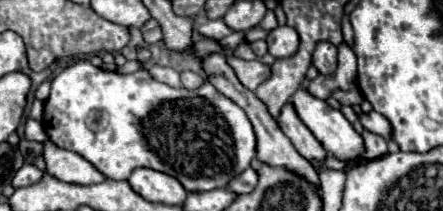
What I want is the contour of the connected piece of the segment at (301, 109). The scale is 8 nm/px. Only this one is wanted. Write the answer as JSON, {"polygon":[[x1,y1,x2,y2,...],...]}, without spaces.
{"polygon":[[298,88,290,102,298,118,330,154,340,160,350,160,362,154,362,136,352,128,340,110,330,108,326,100,312,96,306,88]]}

